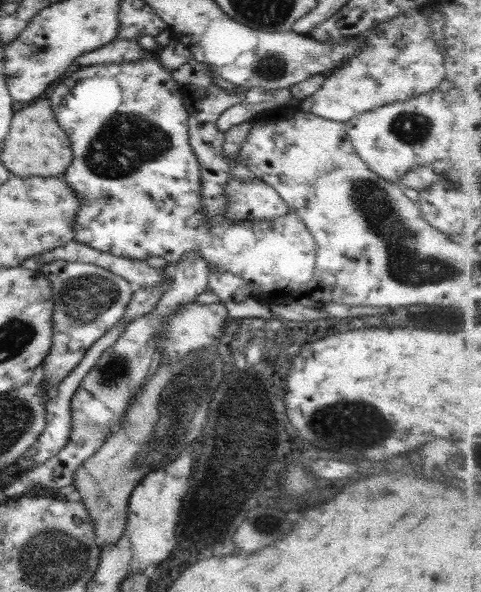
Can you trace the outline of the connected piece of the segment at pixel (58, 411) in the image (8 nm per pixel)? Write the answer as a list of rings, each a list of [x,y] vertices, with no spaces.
[[[120,320],[112,329],[106,331],[102,338],[98,339],[95,343],[92,343],[92,346],[84,353],[84,358],[78,363],[78,366],[74,368],[74,370],[70,371],[70,374],[66,376],[66,378],[60,381],[56,388],[56,392],[51,394],[49,400],[46,402],[46,428],[40,433],[40,436],[37,438],[36,447],[38,452],[36,455],[32,455],[32,462],[34,464],[44,464],[44,462],[48,462],[50,457],[56,456],[60,449],[68,442],[70,438],[73,420],[71,418],[71,408],[70,401],[72,395],[76,392],[76,389],[79,388],[82,379],[86,376],[86,373],[94,366],[94,363],[98,361],[100,355],[106,350],[106,348],[110,347],[110,345],[114,344],[114,341],[120,337],[120,333],[124,331],[124,327],[128,325],[128,322],[122,322]]]

